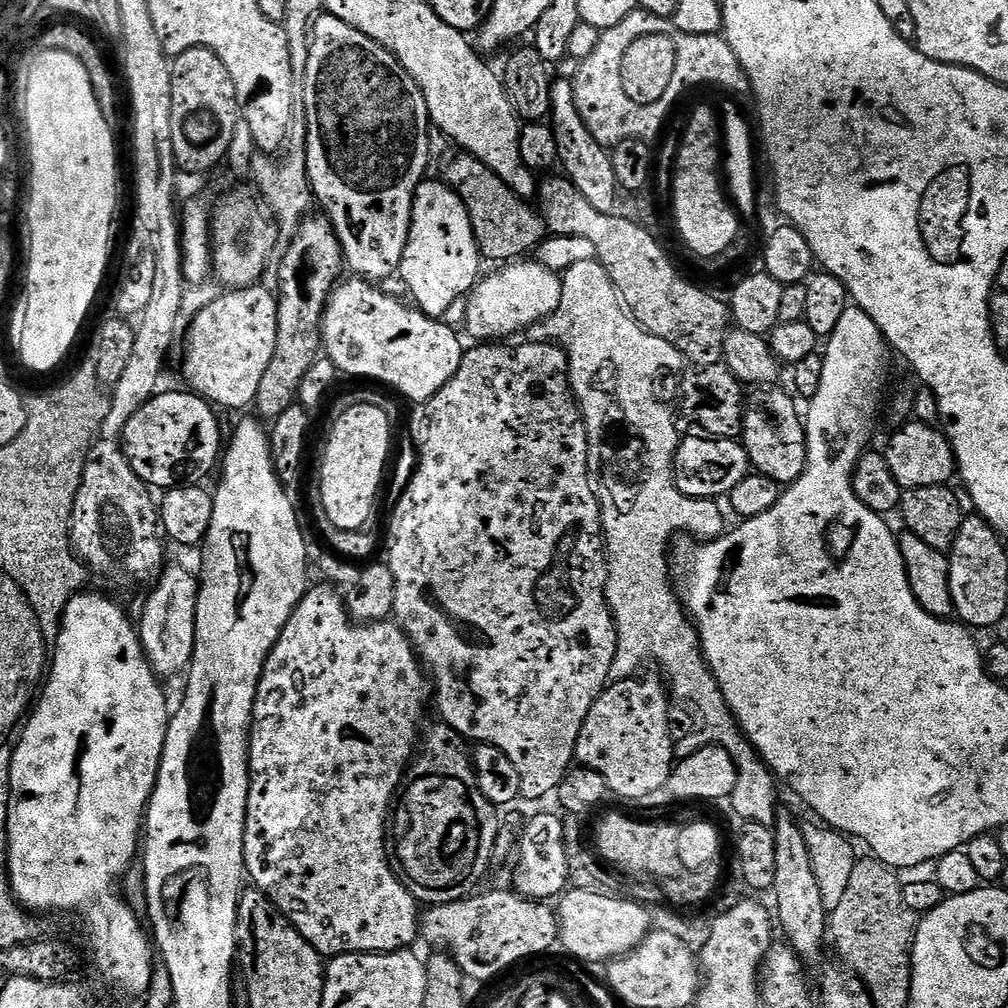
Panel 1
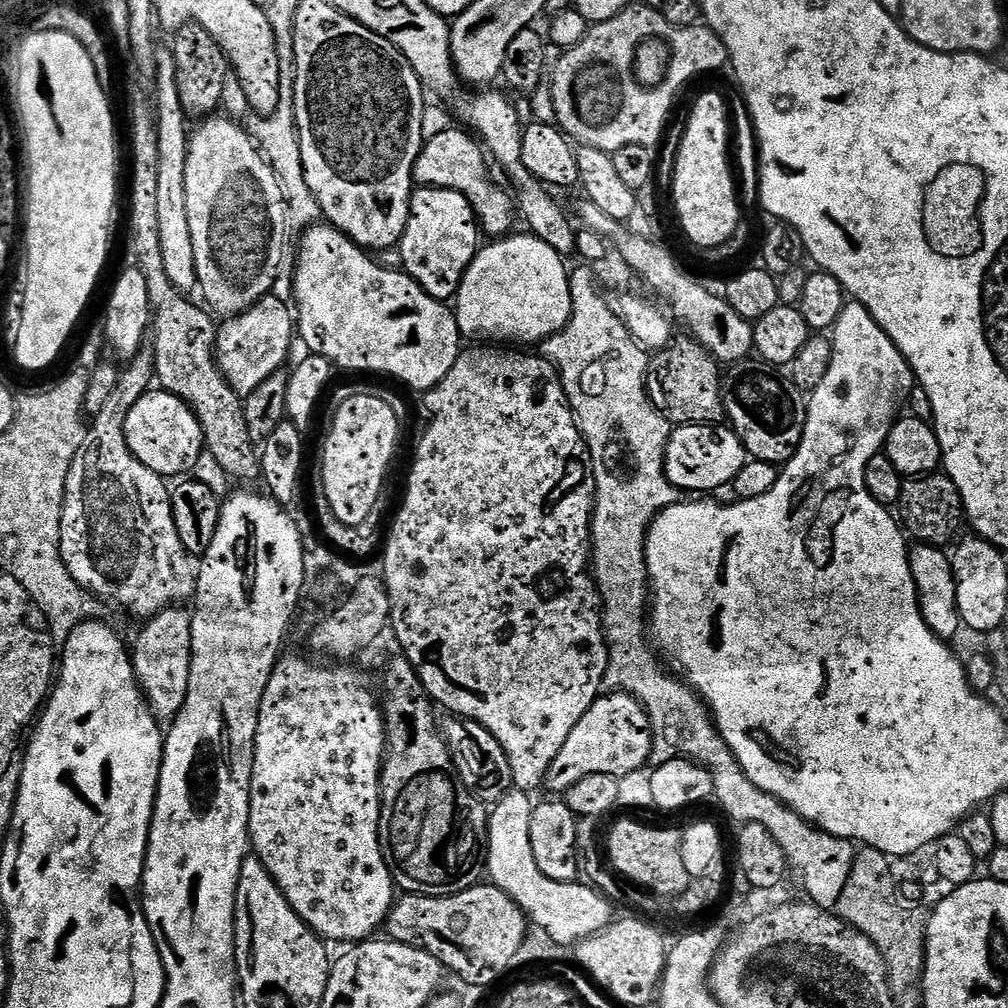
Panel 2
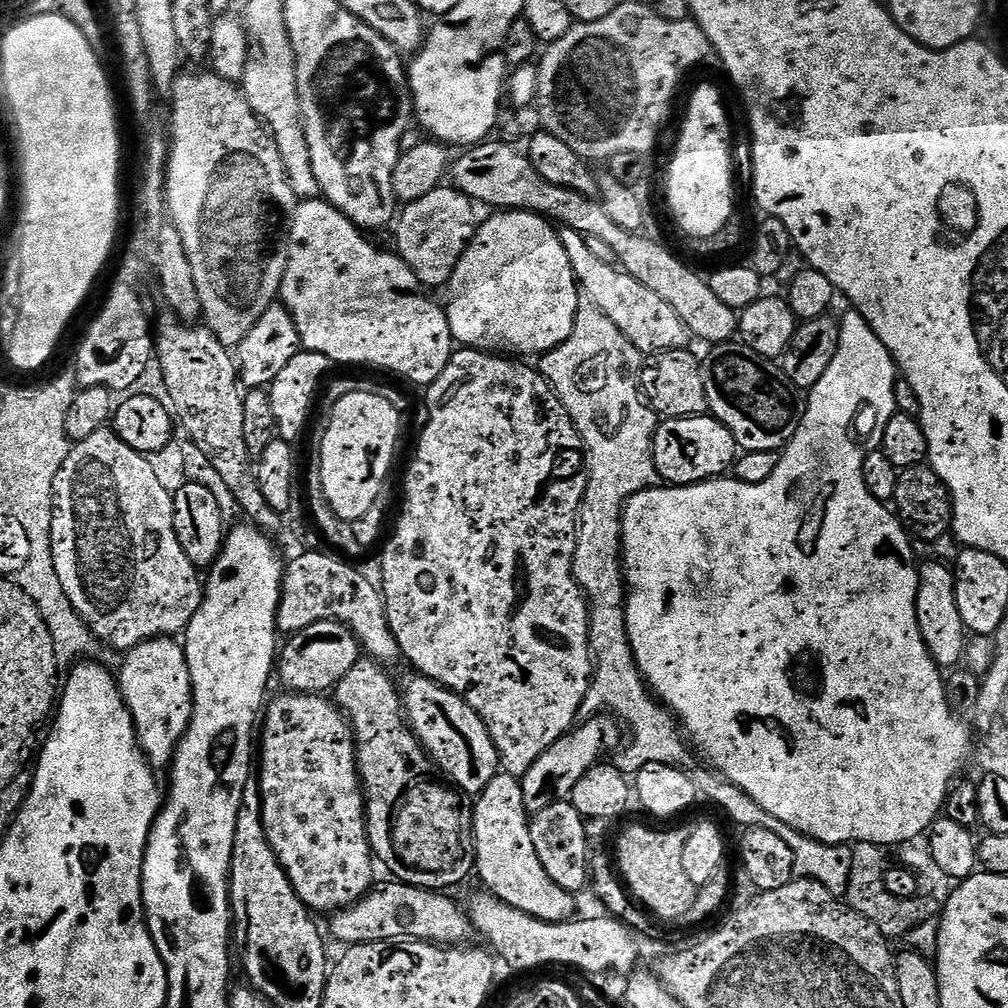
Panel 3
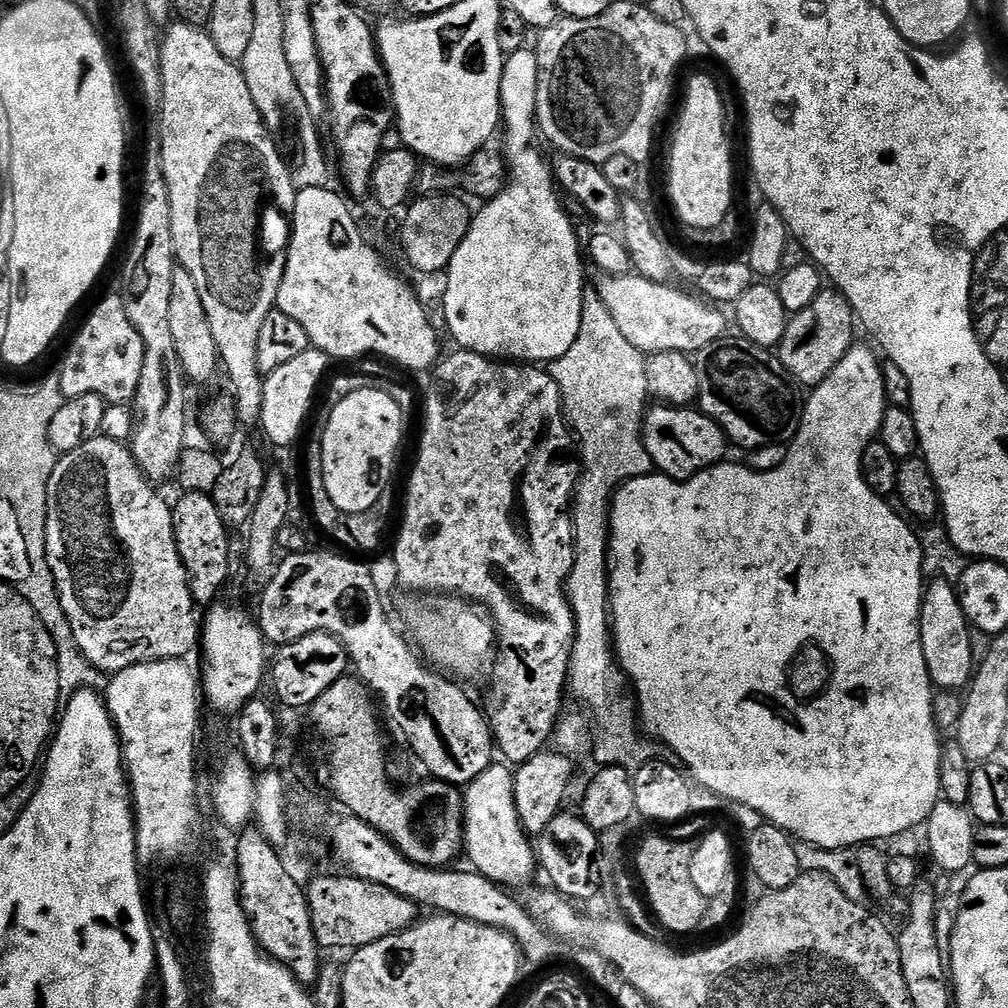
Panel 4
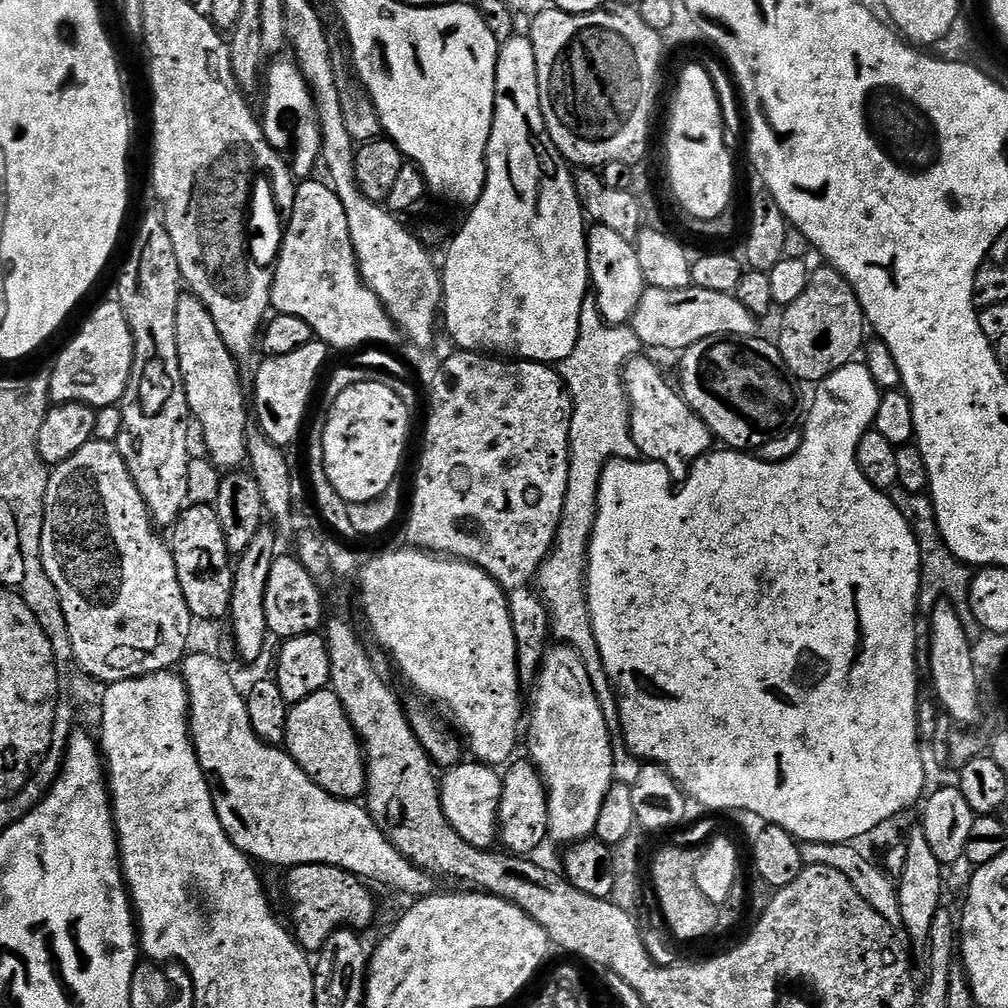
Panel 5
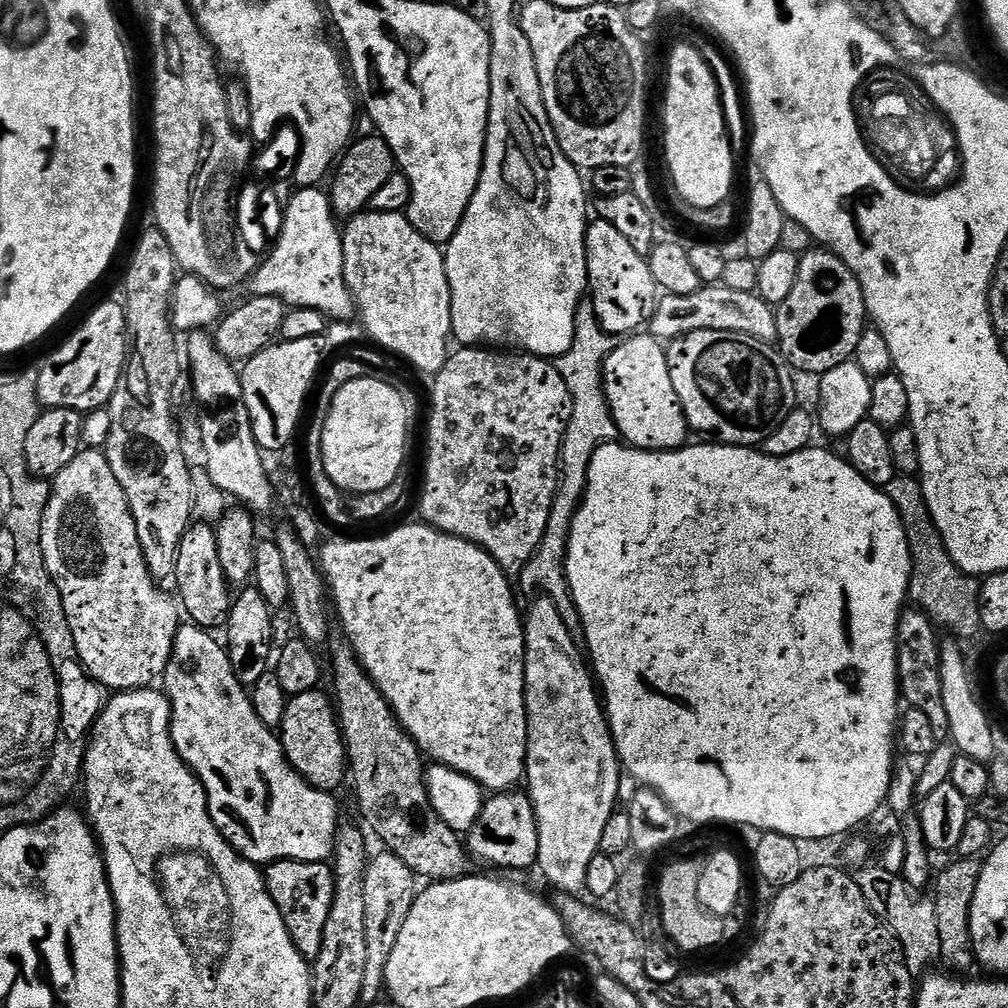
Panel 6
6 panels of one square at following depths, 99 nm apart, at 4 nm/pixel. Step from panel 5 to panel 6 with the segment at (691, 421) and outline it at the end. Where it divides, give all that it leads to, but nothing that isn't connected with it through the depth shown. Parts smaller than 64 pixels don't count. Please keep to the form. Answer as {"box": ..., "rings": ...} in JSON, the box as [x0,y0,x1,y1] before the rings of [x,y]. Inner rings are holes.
{"box":[604,334,689,452],"rings":[[[632,334],[621,339],[604,363],[604,393],[617,433],[634,448],[672,452],[689,443],[688,419],[674,394],[665,345],[651,334]]]}

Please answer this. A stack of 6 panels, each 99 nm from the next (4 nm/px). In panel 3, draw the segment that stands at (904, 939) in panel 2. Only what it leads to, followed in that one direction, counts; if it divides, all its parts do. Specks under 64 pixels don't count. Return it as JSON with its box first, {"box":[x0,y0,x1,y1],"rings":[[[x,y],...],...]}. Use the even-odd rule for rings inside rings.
{"box":[846,842,938,938],"rings":[[[862,842],[851,845],[852,861],[850,862],[850,882],[848,883],[848,894],[846,902],[855,912],[862,914],[862,918],[870,918],[878,930],[889,938],[904,936],[907,932],[915,930],[919,924],[924,924],[928,919],[935,917],[938,912],[938,904],[932,900],[899,900],[890,894],[884,881],[886,863],[884,864],[885,849],[879,844]]]}

